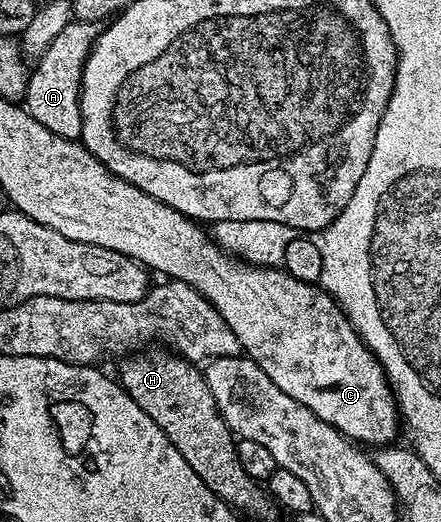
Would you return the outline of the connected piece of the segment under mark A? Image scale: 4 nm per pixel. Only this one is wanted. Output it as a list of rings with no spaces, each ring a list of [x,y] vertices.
[[[76,20],[71,23],[49,42],[45,54],[41,54],[34,61],[27,78],[27,92],[22,98],[27,112],[45,130],[53,130],[53,134],[61,134],[61,138],[79,140],[83,135],[81,122],[81,86],[83,85],[83,71],[85,62],[91,53],[91,47],[98,40],[101,24],[98,20]]]

